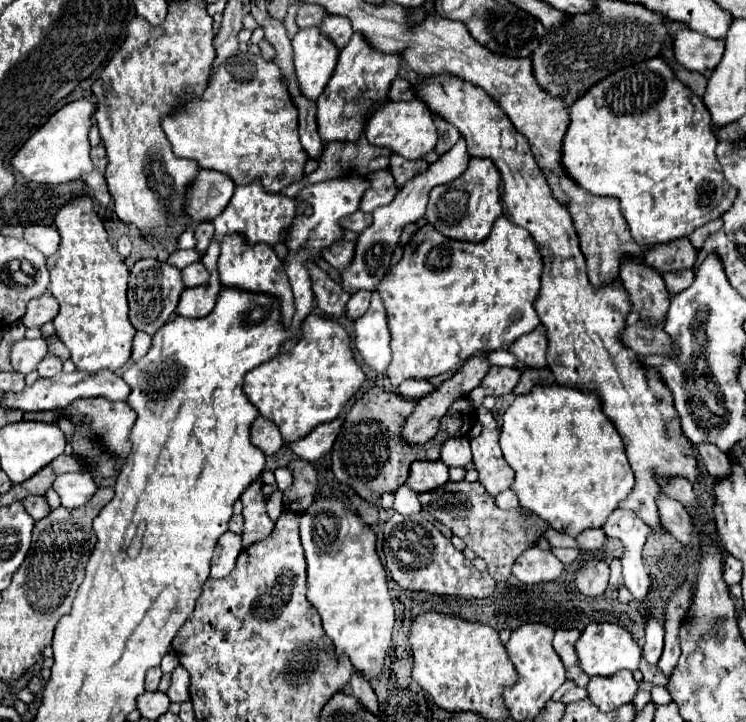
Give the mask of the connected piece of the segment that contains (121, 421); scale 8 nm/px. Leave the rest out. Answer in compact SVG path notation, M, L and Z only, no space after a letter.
M97 396L77 400L71 408L65 408L65 412L69 412L69 416L85 416L85 420L93 424L93 432L97 432L117 456L125 458L129 454L129 434L135 426L137 412L133 412L127 402L113 402Z

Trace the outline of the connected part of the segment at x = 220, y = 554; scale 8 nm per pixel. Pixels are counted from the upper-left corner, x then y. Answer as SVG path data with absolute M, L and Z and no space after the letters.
M225 532L215 548L215 554L213 554L213 568L211 568L211 578L223 578L227 576L233 566L235 566L235 560L237 556L241 554L243 550L243 544L241 544L241 536L235 534L235 532Z

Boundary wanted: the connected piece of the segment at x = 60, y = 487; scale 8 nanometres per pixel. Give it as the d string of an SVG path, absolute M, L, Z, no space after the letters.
M71 472L57 476L53 482L53 490L59 494L61 506L77 508L95 494L97 486L87 472Z

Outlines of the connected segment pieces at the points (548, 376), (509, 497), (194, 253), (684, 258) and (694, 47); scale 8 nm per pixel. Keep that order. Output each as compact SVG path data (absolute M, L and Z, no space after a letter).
M527 368L521 374L521 380L517 384L517 388L513 390L515 394L525 394L529 392L535 384L545 384L545 382L553 382L553 374L547 368Z
M505 490L503 494L499 494L499 496L495 498L495 502L497 502L497 506L503 508L503 510L511 510L511 508L519 506L519 500L517 500L517 496L515 496L513 490Z
M191 248L191 250L175 250L171 256L169 256L169 264L171 266L175 266L175 268L185 268L185 266L189 266L189 264L193 264L193 262L197 262L197 260L201 260L201 252L197 250L197 248Z
M689 238L671 240L669 244L657 244L645 252L645 262L659 272L693 268L697 262L697 250L691 246Z
M689 28L679 30L673 38L675 60L687 70L697 70L701 74L713 70L719 64L723 56L723 46L725 46L723 40L697 34Z

